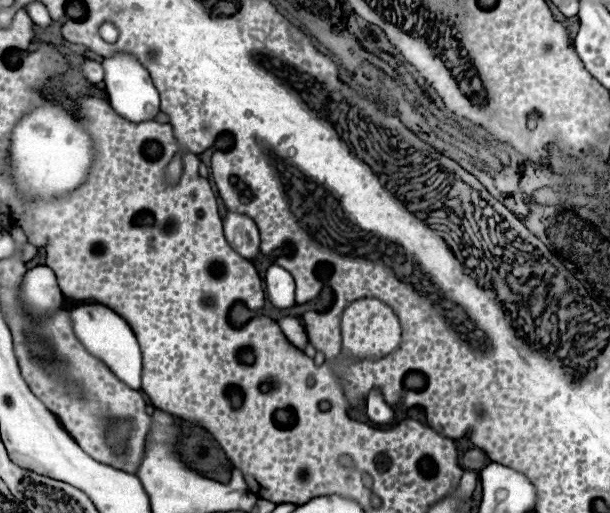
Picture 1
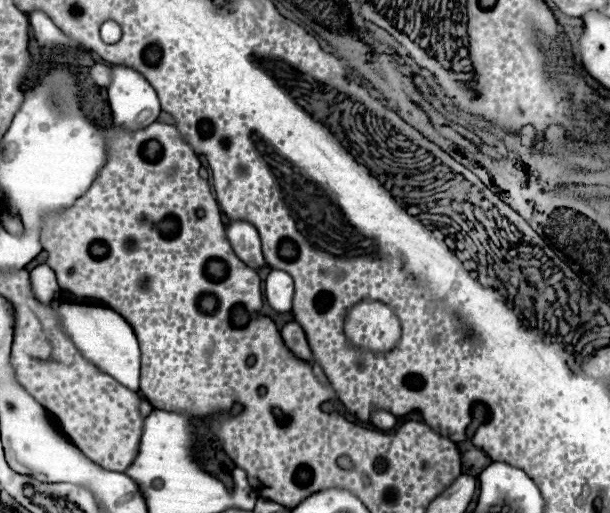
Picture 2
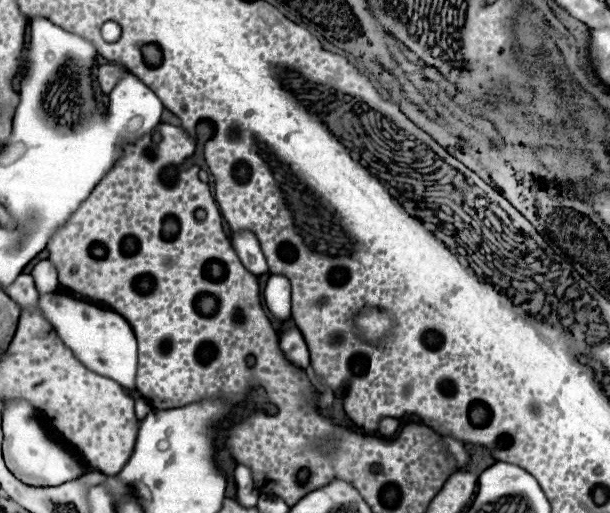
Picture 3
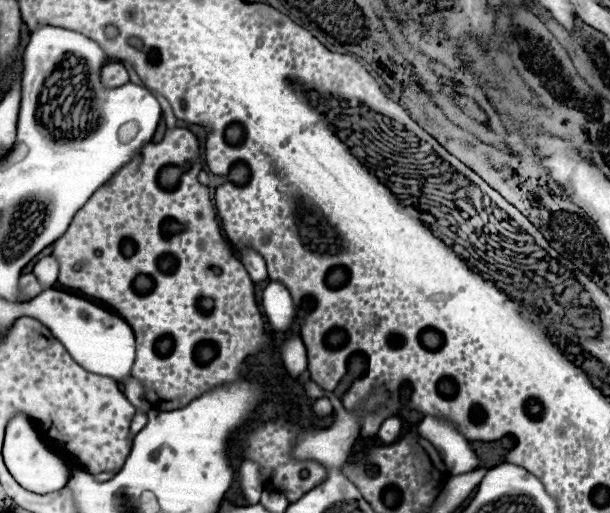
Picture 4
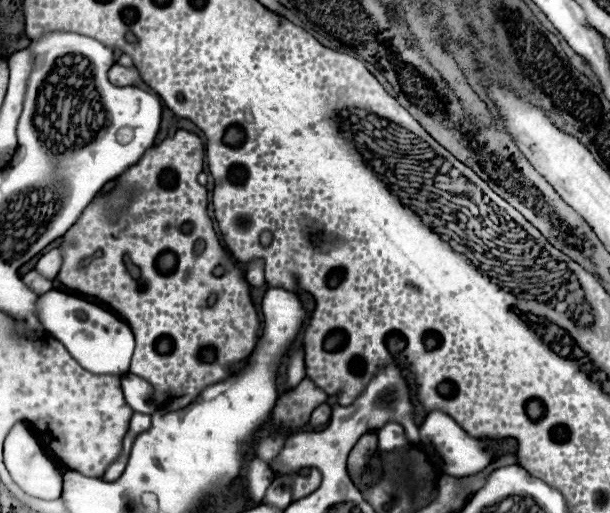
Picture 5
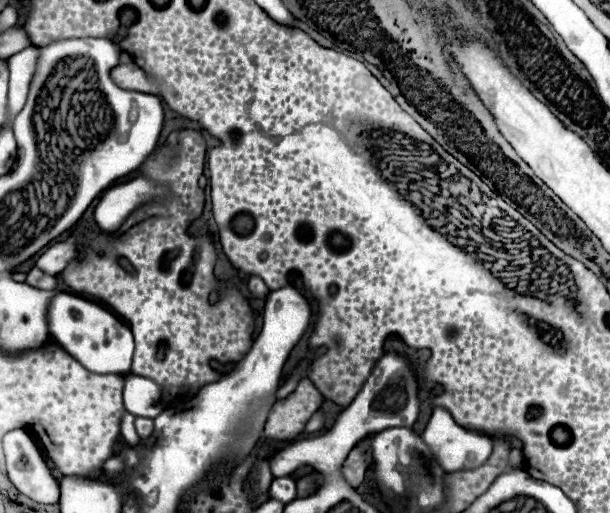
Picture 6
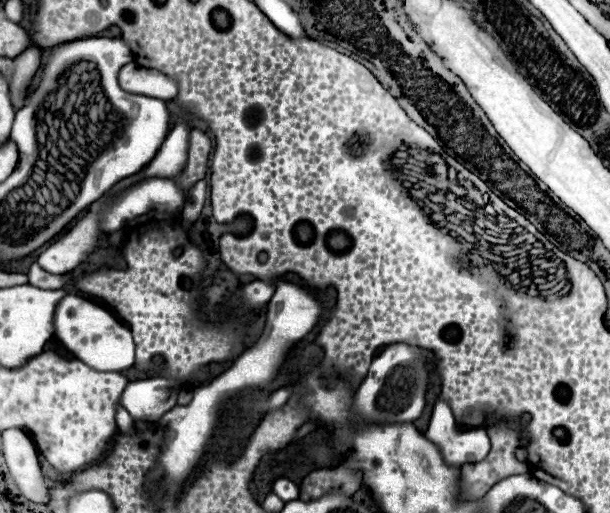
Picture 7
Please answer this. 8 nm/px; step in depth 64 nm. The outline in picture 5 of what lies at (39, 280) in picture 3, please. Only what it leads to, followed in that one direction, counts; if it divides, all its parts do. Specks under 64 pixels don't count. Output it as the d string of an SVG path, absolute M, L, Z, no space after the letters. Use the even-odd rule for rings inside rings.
M54 248L54 250L50 250L48 254L44 254L44 256L38 260L36 270L38 270L44 278L52 280L52 278L56 278L56 274L60 272L60 266L62 266L62 252L60 252L58 248Z

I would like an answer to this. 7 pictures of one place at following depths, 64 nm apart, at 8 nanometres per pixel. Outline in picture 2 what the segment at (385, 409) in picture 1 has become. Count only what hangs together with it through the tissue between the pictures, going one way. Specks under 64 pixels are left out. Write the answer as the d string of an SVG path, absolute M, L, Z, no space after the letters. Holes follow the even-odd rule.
M378 410L378 412L374 412L374 414L372 414L372 424L374 424L378 430L388 432L388 430L392 430L392 428L396 426L396 416L392 416L392 414L388 414L388 412Z

